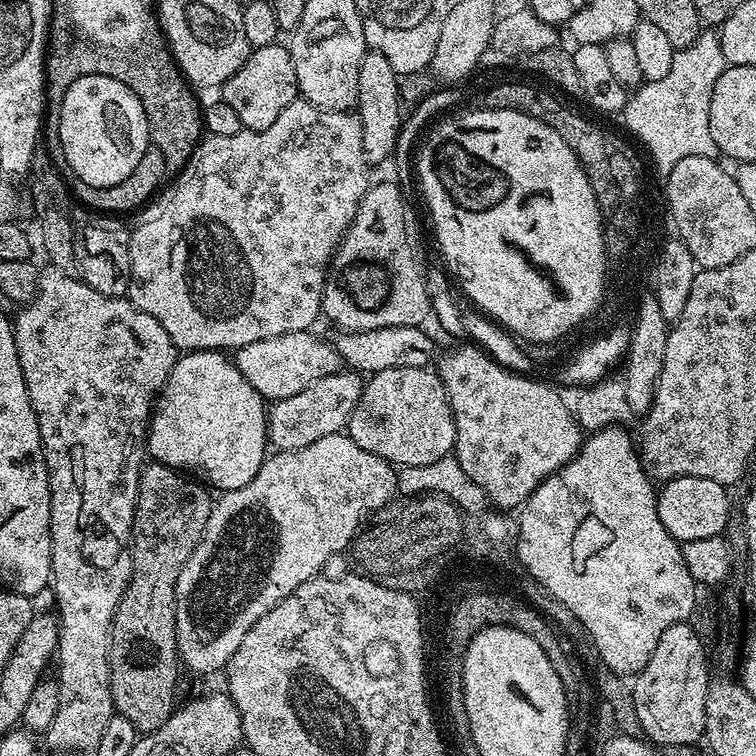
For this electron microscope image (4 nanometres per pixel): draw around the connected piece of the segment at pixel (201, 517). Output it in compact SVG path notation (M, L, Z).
M148 462L140 469L140 481L138 482L138 494L136 495L136 509L134 510L134 522L132 523L132 543L130 545L132 550L132 577L128 580L126 590L118 602L118 610L114 610L114 618L112 619L112 641L110 642L110 654L108 655L113 709L115 709L122 718L130 718L130 722L134 722L136 731L140 734L147 734L158 730L158 726L162 726L171 718L178 704L178 701L176 701L176 679L179 678L180 672L182 673L182 661L180 659L180 653L176 651L176 579L182 570L182 566L190 558L190 554L194 554L194 550L198 546L198 542L206 530L206 522L210 518L214 503L214 496L211 496L211 494L213 495L203 483L197 482L195 479L189 478L185 473L171 468L170 466L166 466L165 464Z

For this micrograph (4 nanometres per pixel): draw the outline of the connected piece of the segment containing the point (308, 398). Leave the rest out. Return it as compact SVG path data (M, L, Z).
M341 370L334 374L326 374L326 378L318 378L318 382L306 386L299 394L290 394L290 398L275 401L267 409L268 421L267 443L273 444L276 452L302 450L302 446L310 446L310 442L318 442L318 438L326 438L335 432L344 432L348 427L350 414L354 414L354 406L364 393L365 381L351 370Z

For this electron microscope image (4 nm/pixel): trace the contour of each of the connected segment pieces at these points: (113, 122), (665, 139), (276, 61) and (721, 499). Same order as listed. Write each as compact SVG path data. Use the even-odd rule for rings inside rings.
M86 76L74 81L61 102L60 134L66 162L86 186L118 186L148 153L148 123L142 102L122 82L102 76Z
M704 30L690 46L676 49L674 62L670 62L670 70L663 78L647 81L629 95L622 113L624 124L644 143L661 170L678 166L682 158L701 156L714 160L720 156L710 135L710 94L714 94L714 82L722 78L725 67L719 35Z
M283 43L267 44L261 48L252 48L246 62L222 86L222 99L238 114L241 129L249 132L266 130L278 114L290 106L300 96L298 74L294 74L294 58L290 58Z
M683 476L665 480L656 493L658 518L668 533L681 544L694 542L694 538L714 538L725 531L723 528L732 516L732 500L728 492L725 485L710 482L710 478Z

